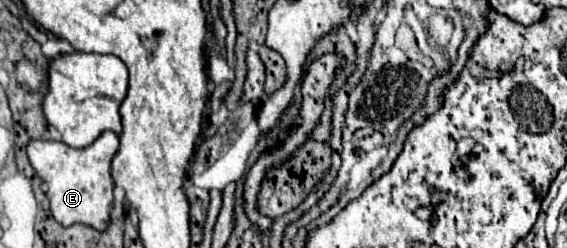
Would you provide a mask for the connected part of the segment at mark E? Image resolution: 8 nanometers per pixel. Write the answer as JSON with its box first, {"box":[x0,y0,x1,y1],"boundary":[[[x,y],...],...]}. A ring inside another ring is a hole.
{"box":[28,132,120,232],"boundary":[[[104,132],[94,144],[82,150],[70,148],[64,142],[48,140],[32,140],[28,144],[30,164],[34,166],[38,176],[48,184],[46,196],[50,198],[50,210],[62,226],[86,224],[98,232],[104,232],[108,228],[114,204],[110,164],[112,154],[116,154],[116,146],[120,146],[120,138],[114,132]]]}

